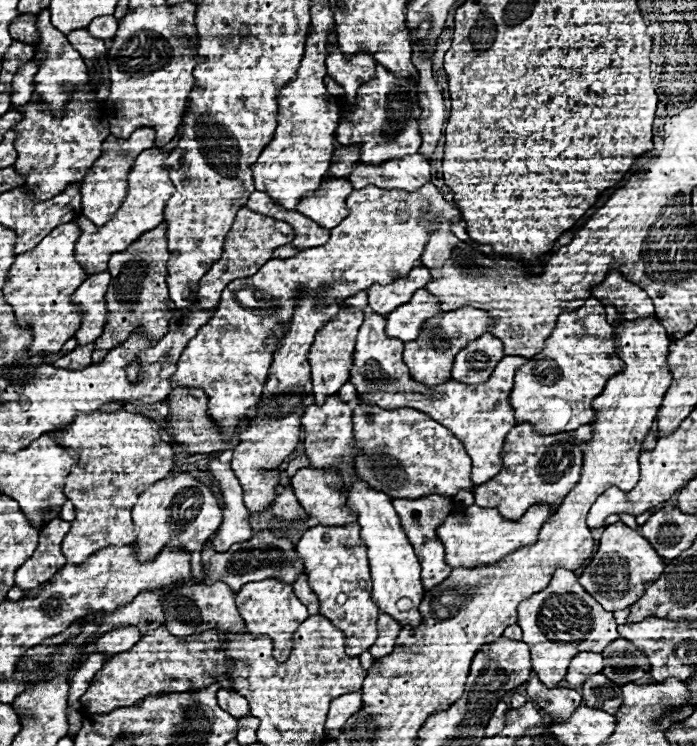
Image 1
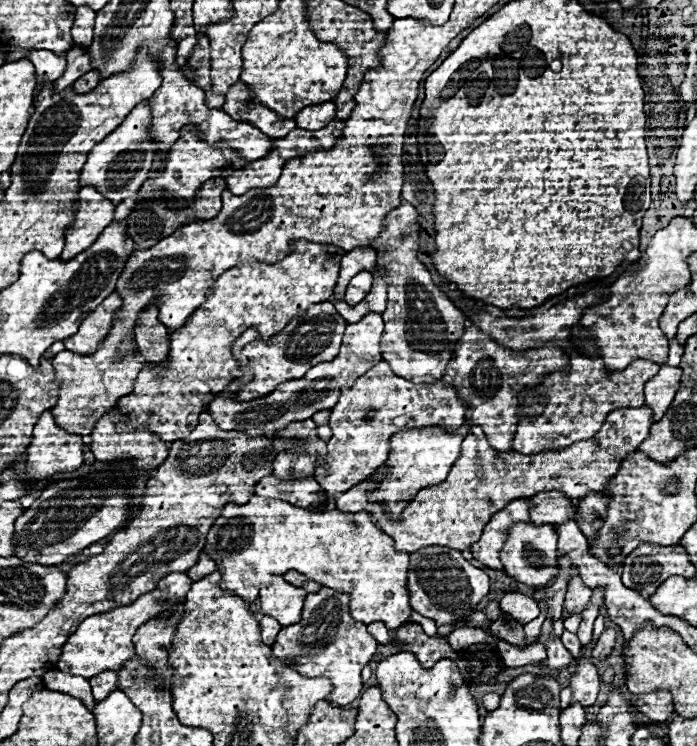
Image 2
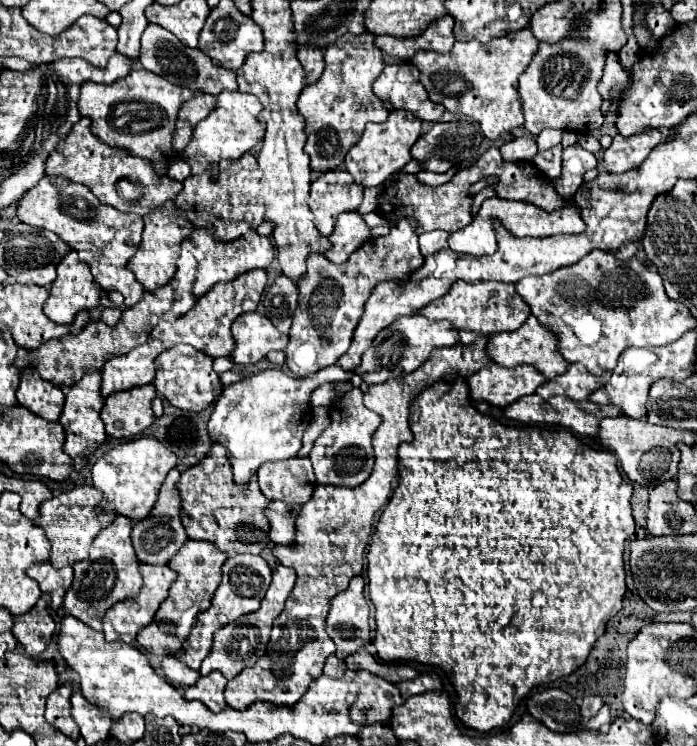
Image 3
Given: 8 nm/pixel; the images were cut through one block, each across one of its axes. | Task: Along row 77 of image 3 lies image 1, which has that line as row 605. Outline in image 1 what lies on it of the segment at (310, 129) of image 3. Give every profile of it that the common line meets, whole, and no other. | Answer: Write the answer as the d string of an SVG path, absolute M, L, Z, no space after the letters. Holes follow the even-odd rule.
M358 522L348 526L314 526L304 530L302 542L296 544L298 554L306 564L308 582L314 594L320 600L320 614L326 616L338 630L344 632L348 642L348 654L360 656L368 650L376 636L376 620L378 620L378 606L372 602L372 580L368 570L368 556L366 546L360 540L360 526Z

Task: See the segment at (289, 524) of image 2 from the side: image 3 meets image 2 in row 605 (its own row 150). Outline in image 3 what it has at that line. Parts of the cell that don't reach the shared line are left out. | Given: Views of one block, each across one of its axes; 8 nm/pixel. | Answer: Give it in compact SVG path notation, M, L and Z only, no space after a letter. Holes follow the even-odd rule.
M392 110L386 122L368 124L360 142L346 156L346 170L354 176L354 182L360 186L384 184L384 180L392 172L400 170L402 166L406 166L412 160L410 148L420 138L420 130L422 130L422 122L414 114L410 114L406 110Z

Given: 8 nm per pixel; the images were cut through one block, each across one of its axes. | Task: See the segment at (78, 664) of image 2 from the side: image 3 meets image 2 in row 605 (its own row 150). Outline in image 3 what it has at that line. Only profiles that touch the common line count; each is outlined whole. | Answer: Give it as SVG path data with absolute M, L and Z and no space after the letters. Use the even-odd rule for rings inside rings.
M136 66L124 80L116 80L112 84L84 82L78 100L78 110L82 116L92 118L92 130L102 142L126 148L140 158L170 160L176 154L172 142L178 112L182 104L194 96L204 96L204 92L170 84L158 74Z

